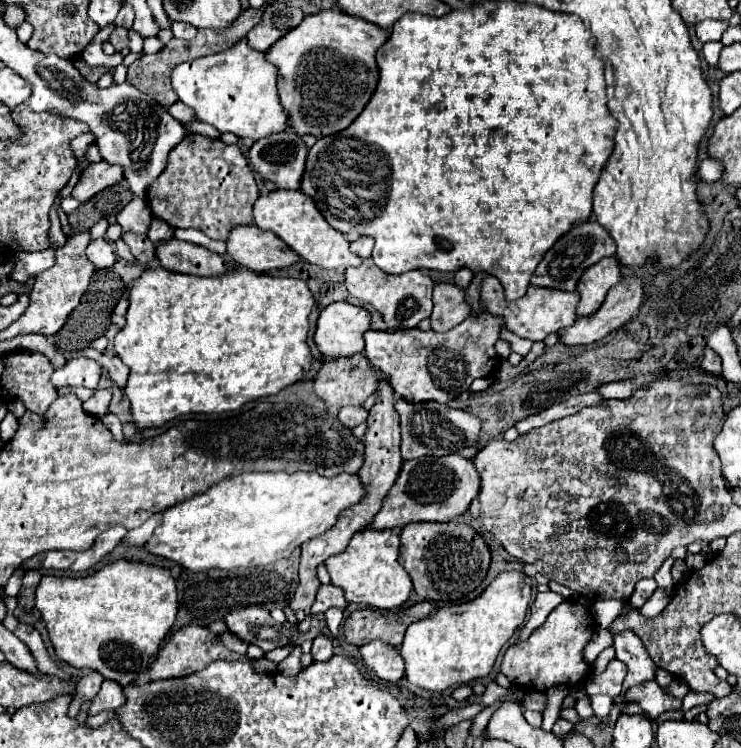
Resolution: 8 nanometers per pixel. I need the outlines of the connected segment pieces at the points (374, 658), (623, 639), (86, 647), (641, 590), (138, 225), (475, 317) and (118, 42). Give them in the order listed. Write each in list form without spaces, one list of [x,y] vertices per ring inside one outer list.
[[[374,641],[362,645],[360,653],[366,667],[370,667],[380,679],[398,681],[404,675],[404,661],[396,647],[382,641]]]
[[[622,631],[618,635],[612,633],[612,639],[614,639],[614,649],[616,649],[616,657],[626,663],[628,667],[628,675],[624,679],[624,687],[622,687],[622,693],[618,695],[618,699],[614,699],[618,705],[624,705],[626,699],[624,699],[624,691],[630,689],[632,685],[638,685],[642,681],[648,681],[648,679],[654,679],[654,661],[650,659],[650,655],[646,653],[642,641],[634,635],[634,631]]]
[[[118,559],[104,565],[100,571],[88,577],[56,577],[44,575],[36,589],[36,607],[42,613],[42,621],[54,645],[58,659],[72,667],[90,667],[104,675],[104,679],[116,681],[122,687],[132,683],[136,675],[148,667],[148,661],[158,653],[158,647],[170,631],[176,611],[178,597],[176,585],[168,569],[146,565],[142,561]]]
[[[642,579],[642,581],[638,581],[636,589],[634,589],[634,595],[630,597],[630,603],[636,609],[640,609],[646,603],[646,599],[654,593],[654,589],[656,589],[656,581],[654,579]]]
[[[134,197],[118,215],[116,215],[124,233],[138,233],[146,235],[150,227],[150,207],[146,207],[146,199]]]
[[[486,309],[468,315],[460,325],[446,333],[436,331],[366,331],[366,357],[368,361],[390,377],[398,397],[406,401],[438,401],[452,403],[460,393],[470,389],[476,377],[488,377],[498,363],[494,343],[500,339],[504,323],[500,315],[490,315]]]
[[[116,27],[109,38],[110,43],[113,43],[115,52],[119,53],[122,49],[127,48],[129,44],[128,29],[124,27]]]

